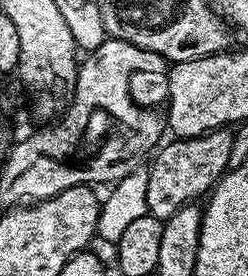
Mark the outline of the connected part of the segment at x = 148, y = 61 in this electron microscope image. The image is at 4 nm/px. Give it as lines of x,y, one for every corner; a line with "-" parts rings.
105,38
104,43
89,52
77,68
75,92
71,97
76,102
76,111
72,119
88,123
92,112
104,111
117,124
119,122
142,134
143,139
150,143
156,142
167,128
165,114
154,107
138,106
131,99
128,78
138,71
165,72
167,67
167,61
160,54
142,50
126,41

